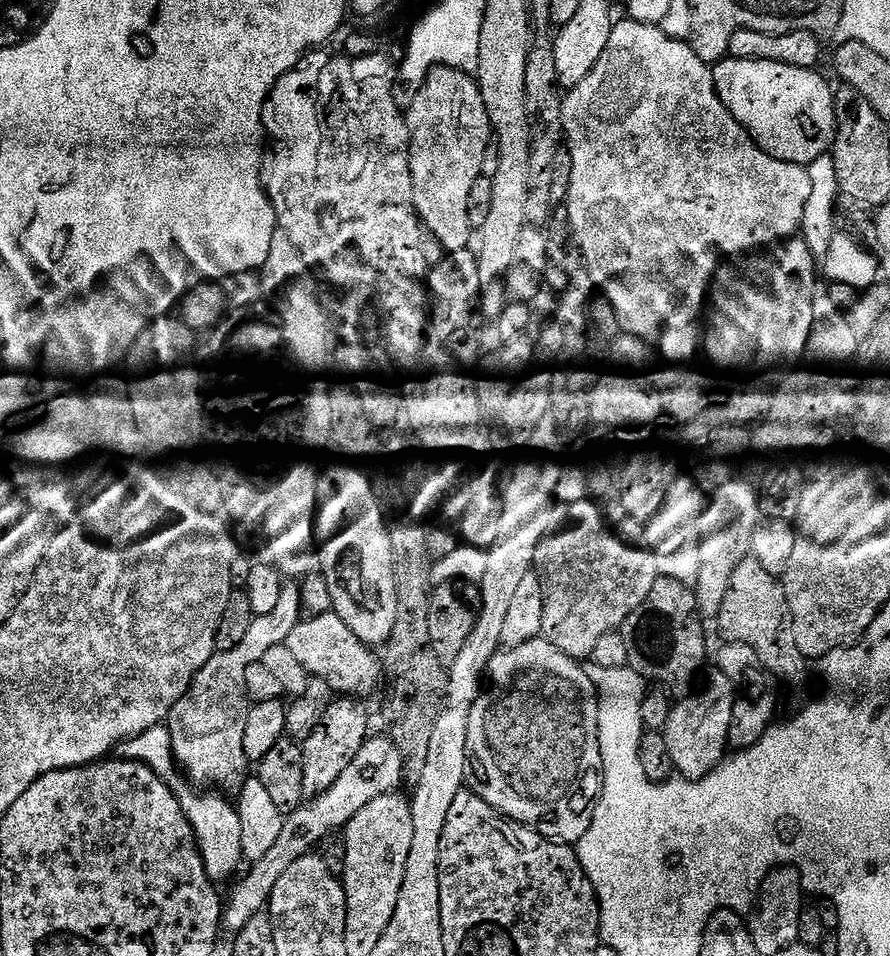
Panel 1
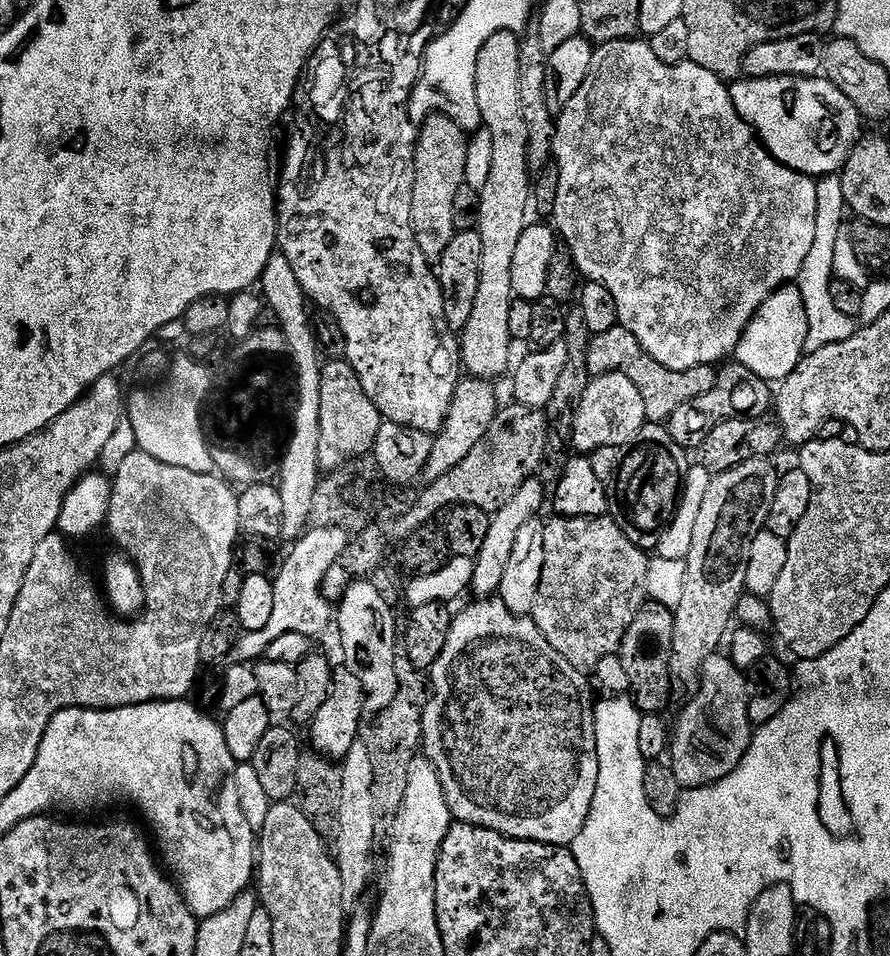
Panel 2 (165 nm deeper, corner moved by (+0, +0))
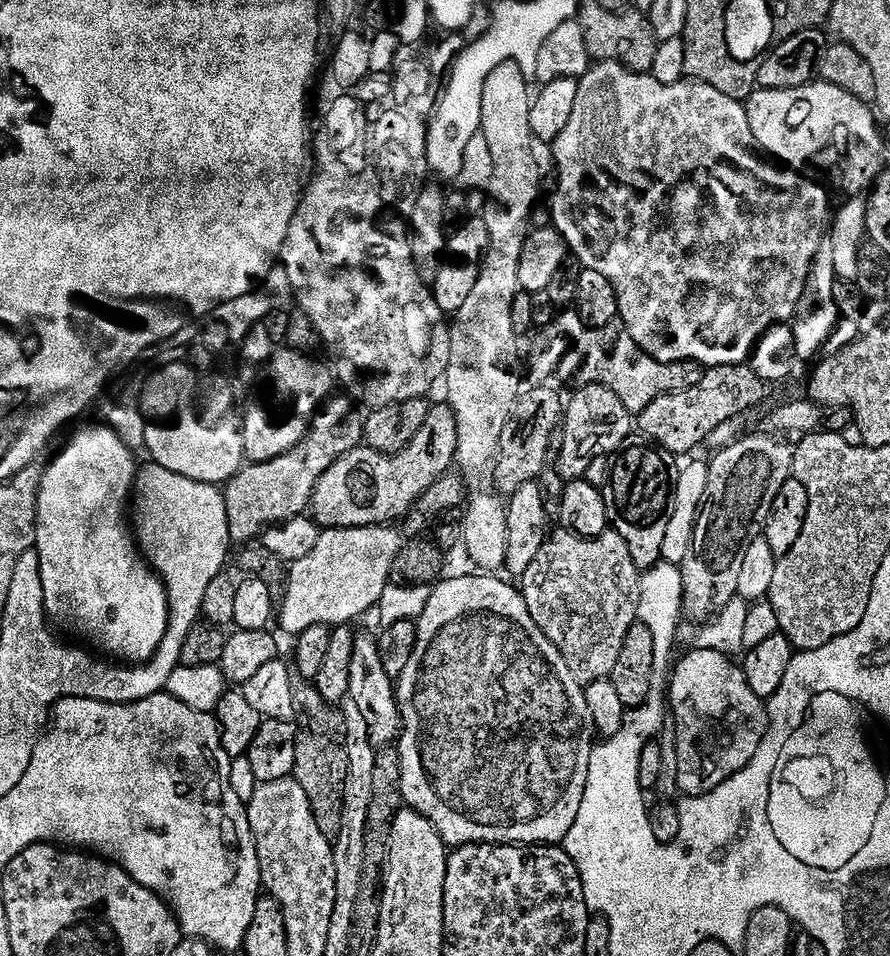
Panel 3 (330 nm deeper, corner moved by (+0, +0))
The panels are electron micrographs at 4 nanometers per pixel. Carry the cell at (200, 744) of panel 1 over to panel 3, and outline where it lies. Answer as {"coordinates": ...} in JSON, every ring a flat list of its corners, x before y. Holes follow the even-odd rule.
{"coordinates":[[392,526,375,528,325,528,306,558,295,561,288,574,284,603,278,608,278,624,292,638,310,626,348,626,363,612,377,607,392,579,394,558,406,540]]}

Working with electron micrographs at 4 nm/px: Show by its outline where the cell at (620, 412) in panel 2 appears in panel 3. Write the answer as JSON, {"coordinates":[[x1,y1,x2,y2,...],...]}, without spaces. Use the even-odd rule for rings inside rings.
{"coordinates":[[586,384,575,391,572,401,567,401,562,421,564,445,560,448,560,476,564,482,584,479,590,462,603,456,612,456,617,450,623,449,632,428,634,432,633,413,622,406,622,398,618,398,614,390,606,390,606,386,597,384]]}

